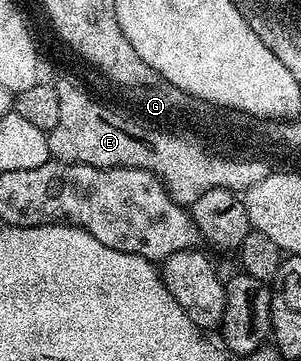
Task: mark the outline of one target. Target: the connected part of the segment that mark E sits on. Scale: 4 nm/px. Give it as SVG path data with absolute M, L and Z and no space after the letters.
M63 77L60 83L56 82L54 88L61 106L57 125L53 125L47 136L52 160L94 167L145 169L161 179L169 194L184 205L195 203L197 197L209 193L209 189L246 193L253 185L265 181L267 174L262 158L226 159L219 153L205 155L187 140L147 130L147 127L129 121L99 103L91 103L91 99L76 90L67 77Z

